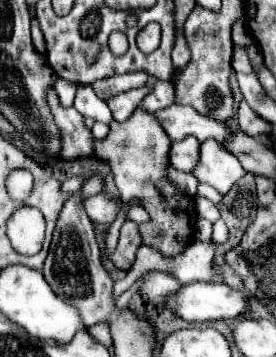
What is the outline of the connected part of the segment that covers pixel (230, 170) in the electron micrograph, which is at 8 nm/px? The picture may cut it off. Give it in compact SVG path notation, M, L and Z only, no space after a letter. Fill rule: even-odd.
M203 141L199 147L199 161L193 169L193 175L213 185L221 195L225 195L235 181L245 173L235 155L225 151L217 141Z

